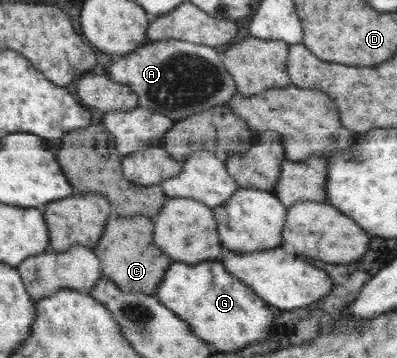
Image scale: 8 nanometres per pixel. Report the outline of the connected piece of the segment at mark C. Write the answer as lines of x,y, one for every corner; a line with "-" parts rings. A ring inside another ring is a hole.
142,214
129,218
109,216
101,240
92,249
101,261
100,269
103,276
127,293
155,296
155,290
158,289
173,260
154,243
153,233
152,219

